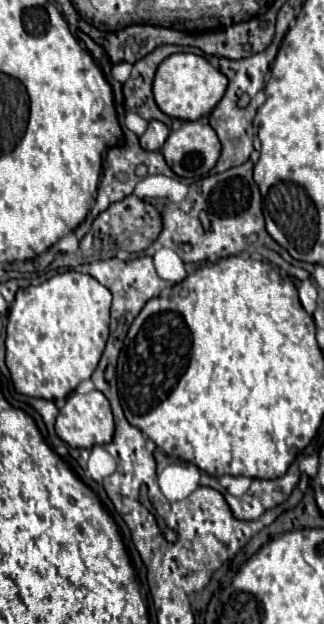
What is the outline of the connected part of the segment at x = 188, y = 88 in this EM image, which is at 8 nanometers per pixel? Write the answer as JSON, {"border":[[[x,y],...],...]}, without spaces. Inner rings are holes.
{"border":[[[171,54],[165,58],[155,74],[153,82],[153,94],[157,106],[171,118],[179,120],[199,120],[203,116],[209,116],[217,102],[221,100],[223,92],[227,88],[227,78],[213,68],[203,56],[197,54]]]}

